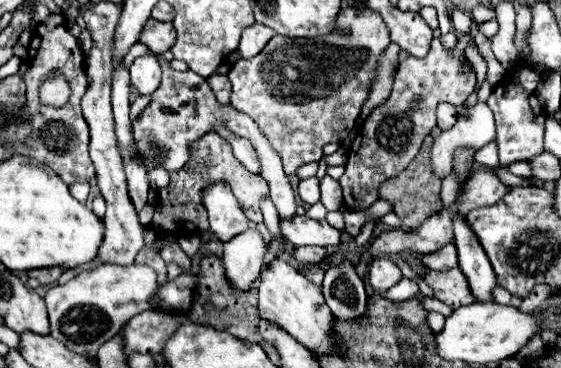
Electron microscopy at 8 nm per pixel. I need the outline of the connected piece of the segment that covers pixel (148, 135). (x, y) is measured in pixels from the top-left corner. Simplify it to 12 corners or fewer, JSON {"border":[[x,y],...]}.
{"border":[[162,67],[130,107],[148,169],[180,171],[216,123],[248,137],[270,199],[288,221],[294,191],[258,125],[216,101],[194,71]]}

